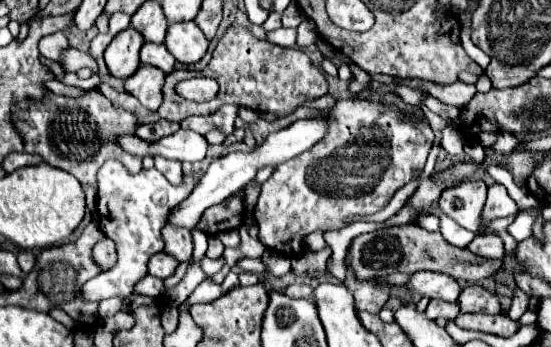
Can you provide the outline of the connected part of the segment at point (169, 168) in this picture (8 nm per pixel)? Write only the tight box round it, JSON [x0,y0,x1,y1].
[155,156,183,184]

